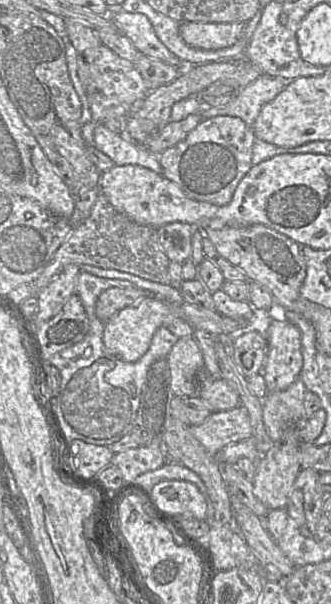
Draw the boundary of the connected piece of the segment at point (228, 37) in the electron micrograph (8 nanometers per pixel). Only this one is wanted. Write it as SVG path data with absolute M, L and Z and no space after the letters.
M185 22L181 23L179 31L183 40L191 47L219 50L235 44L244 27L244 22Z

